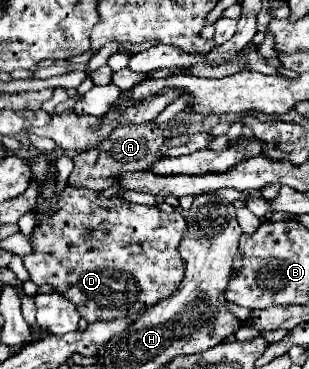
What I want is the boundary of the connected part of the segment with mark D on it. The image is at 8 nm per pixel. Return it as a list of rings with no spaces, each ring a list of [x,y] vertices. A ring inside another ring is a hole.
[[[66,186],[58,212],[34,228],[34,254],[24,258],[24,268],[36,286],[52,284],[74,302],[84,320],[124,318],[144,312],[180,288],[186,264],[178,246],[186,232],[188,226],[180,212],[166,214],[152,206],[128,202],[118,194],[104,198],[102,192]],[[90,230],[94,236],[82,238]],[[38,246],[42,246],[40,258]]]

